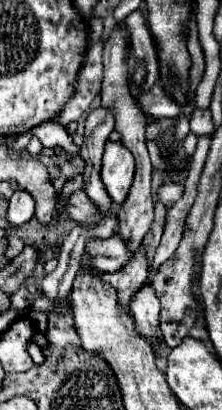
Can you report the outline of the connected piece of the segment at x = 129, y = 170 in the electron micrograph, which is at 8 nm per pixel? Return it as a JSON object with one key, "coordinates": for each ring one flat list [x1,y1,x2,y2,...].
{"coordinates":[[107,141,105,153,103,153,103,183,107,193,113,197,115,205,121,205,129,193,129,185,133,181,135,173,135,159,131,151,121,143]]}

